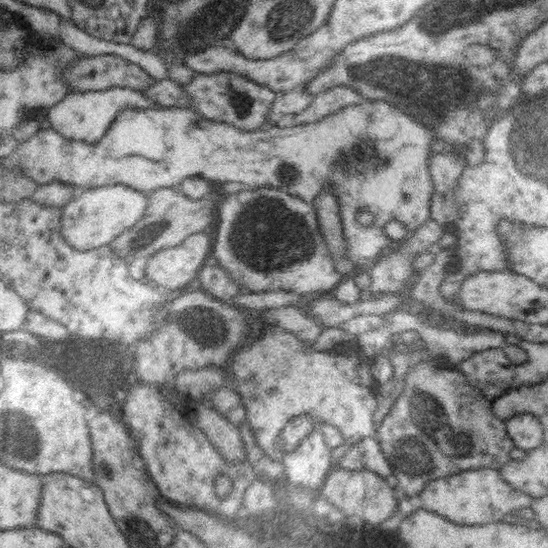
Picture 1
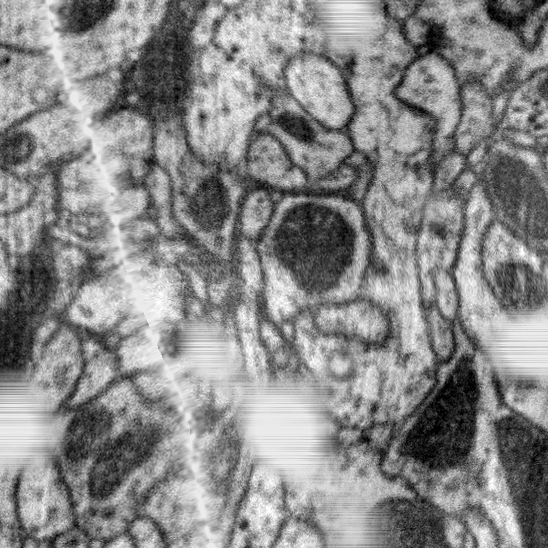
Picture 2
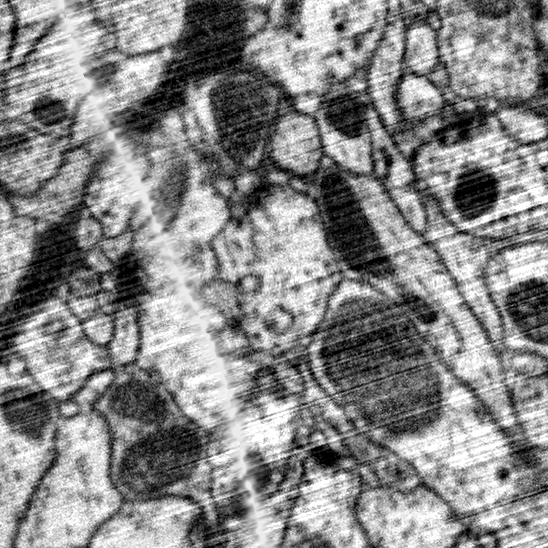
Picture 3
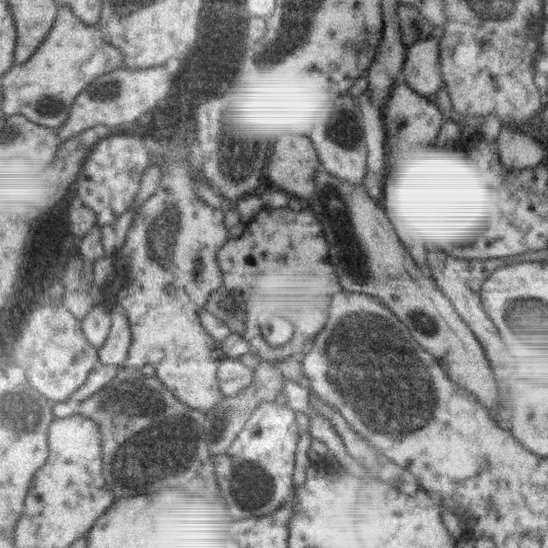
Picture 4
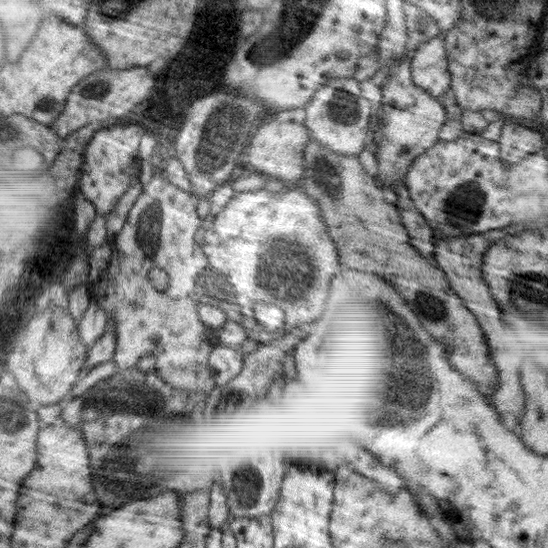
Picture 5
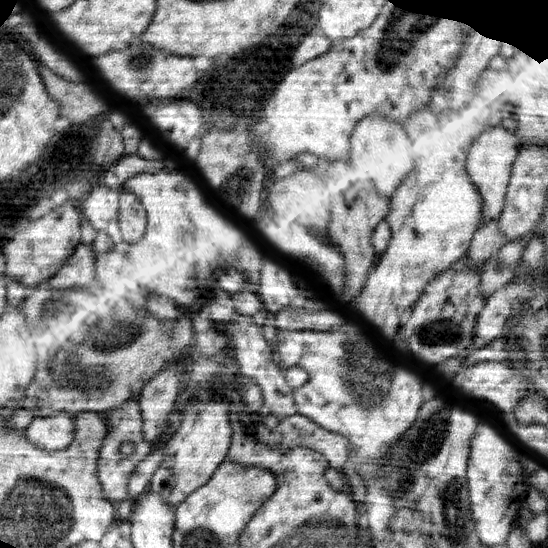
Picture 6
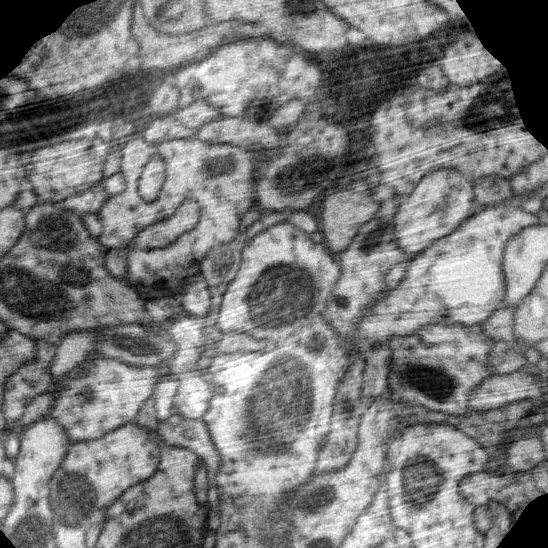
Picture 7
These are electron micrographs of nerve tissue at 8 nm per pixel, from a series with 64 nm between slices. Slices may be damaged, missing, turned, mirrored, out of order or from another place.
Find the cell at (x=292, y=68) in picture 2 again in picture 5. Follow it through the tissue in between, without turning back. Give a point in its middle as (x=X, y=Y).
(x=337, y=115)

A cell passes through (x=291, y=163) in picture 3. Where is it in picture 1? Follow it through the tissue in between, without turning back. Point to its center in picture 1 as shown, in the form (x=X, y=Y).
(x=177, y=266)

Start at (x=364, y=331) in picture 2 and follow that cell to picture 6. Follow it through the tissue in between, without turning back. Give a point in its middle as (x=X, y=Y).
(x=296, y=319)

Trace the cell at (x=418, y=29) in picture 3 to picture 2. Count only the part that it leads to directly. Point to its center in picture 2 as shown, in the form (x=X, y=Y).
(x=429, y=87)

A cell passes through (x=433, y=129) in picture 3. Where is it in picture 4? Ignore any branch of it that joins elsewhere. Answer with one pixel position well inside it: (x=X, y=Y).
(x=384, y=72)

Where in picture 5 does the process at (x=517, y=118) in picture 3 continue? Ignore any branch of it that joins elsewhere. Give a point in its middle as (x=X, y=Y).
(x=517, y=142)

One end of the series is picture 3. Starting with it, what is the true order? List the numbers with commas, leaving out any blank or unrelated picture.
3, 4, 5, 7, 6, 1, 2

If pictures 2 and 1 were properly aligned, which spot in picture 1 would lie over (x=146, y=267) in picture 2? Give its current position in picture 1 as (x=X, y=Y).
(x=281, y=404)

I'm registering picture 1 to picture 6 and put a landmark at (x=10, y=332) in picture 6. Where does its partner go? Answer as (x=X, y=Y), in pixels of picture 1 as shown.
(x=436, y=493)

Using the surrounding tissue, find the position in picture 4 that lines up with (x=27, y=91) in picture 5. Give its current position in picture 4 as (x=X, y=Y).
(x=30, y=95)

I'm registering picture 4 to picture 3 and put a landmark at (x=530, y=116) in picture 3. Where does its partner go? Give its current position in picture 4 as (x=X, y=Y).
(x=529, y=131)

